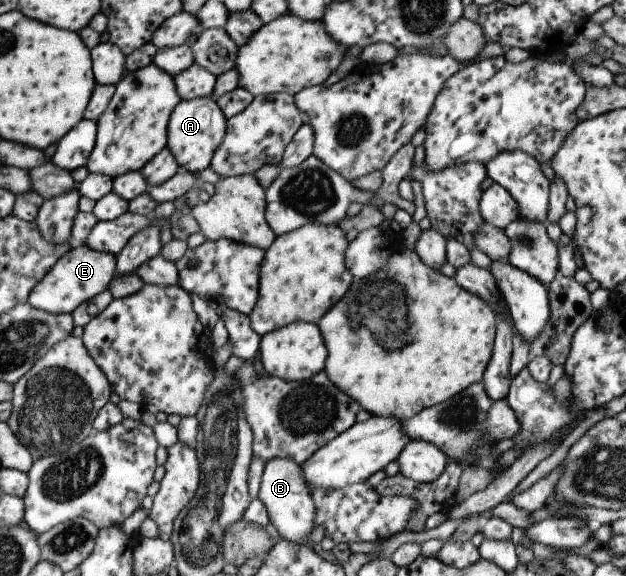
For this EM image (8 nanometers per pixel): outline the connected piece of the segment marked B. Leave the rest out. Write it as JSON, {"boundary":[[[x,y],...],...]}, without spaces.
{"boundary":[[[272,458],[264,464],[264,468],[260,478],[260,485],[256,497],[263,503],[266,508],[268,522],[270,522],[277,530],[282,539],[288,540],[295,545],[309,545],[305,541],[307,535],[311,532],[314,526],[315,508],[312,503],[310,494],[311,486],[304,480],[302,468],[291,459],[288,458]]]}

